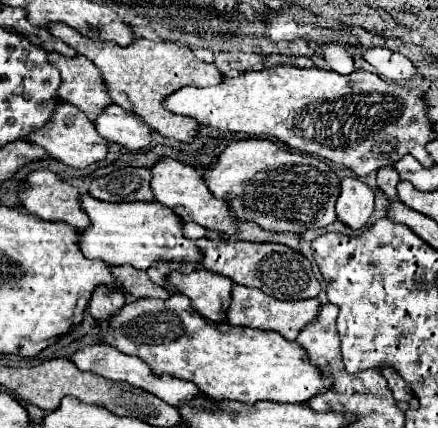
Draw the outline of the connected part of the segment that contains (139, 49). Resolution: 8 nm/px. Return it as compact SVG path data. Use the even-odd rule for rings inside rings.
M51 23L49 31L57 39L73 47L79 55L85 55L91 63L95 63L95 67L101 69L113 103L139 115L147 125L151 125L163 137L173 137L181 143L193 143L197 139L199 123L195 123L195 119L191 117L181 117L167 111L163 107L163 101L165 97L169 97L171 93L175 93L185 85L193 85L193 87L219 85L223 81L223 75L215 65L207 65L199 61L189 47L177 43L167 43L167 41L153 43L147 39L137 39L129 47L117 47L117 43L111 41L87 39L79 35L73 27L67 27L63 23Z

